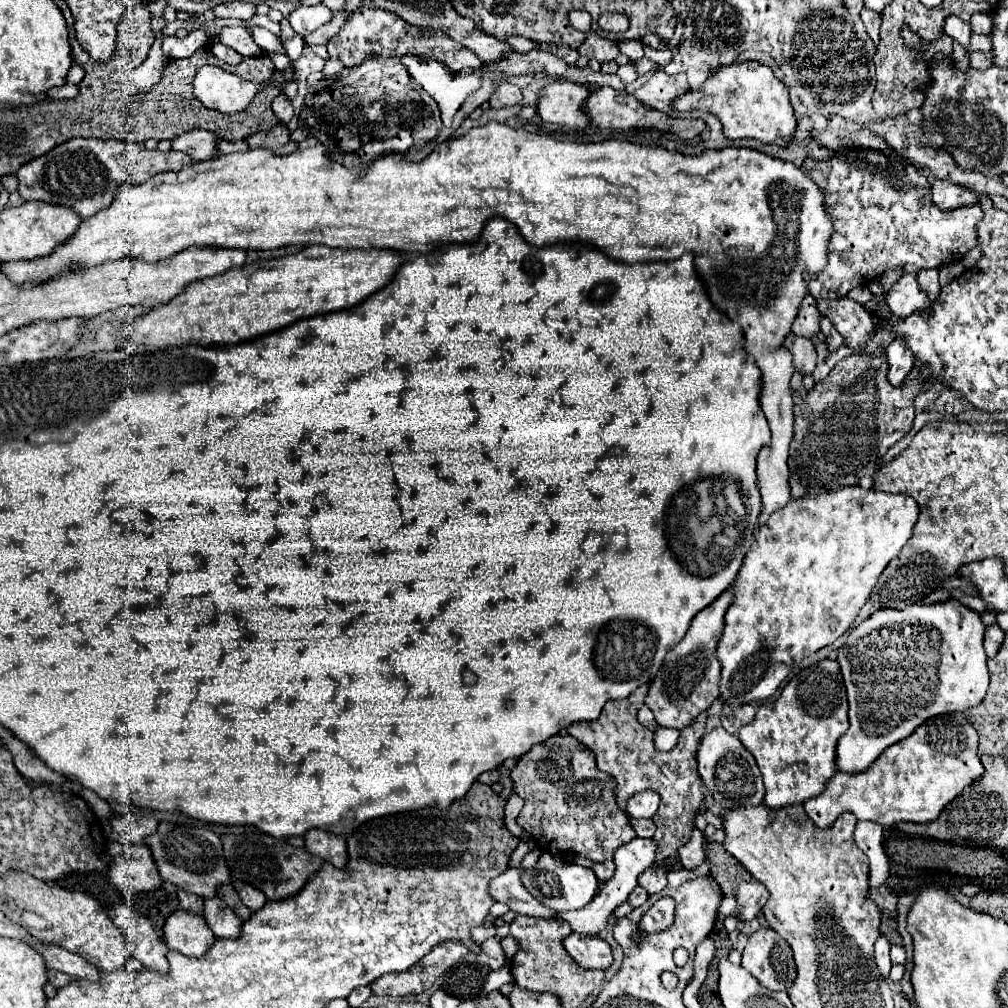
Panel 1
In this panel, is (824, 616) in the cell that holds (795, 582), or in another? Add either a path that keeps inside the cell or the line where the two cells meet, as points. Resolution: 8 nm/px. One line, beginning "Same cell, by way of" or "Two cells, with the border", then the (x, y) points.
Same cell, by way of (813, 587), (822, 616)

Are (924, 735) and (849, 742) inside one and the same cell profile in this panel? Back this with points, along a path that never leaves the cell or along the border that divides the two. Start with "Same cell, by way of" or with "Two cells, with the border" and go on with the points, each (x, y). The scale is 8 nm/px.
Two cells, with the border (837, 771), (845, 771), (846, 773), (864, 772), (890, 745), (895, 745), (910, 737), (928, 719), (938, 715), (963, 712)

